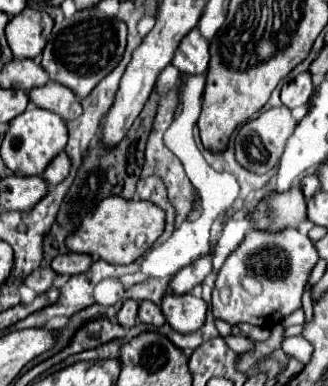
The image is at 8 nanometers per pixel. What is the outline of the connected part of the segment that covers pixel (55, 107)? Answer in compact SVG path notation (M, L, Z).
M48 82L46 86L34 88L30 94L30 100L44 110L50 110L58 114L62 120L74 120L82 114L80 100L74 96L74 92L58 82Z

